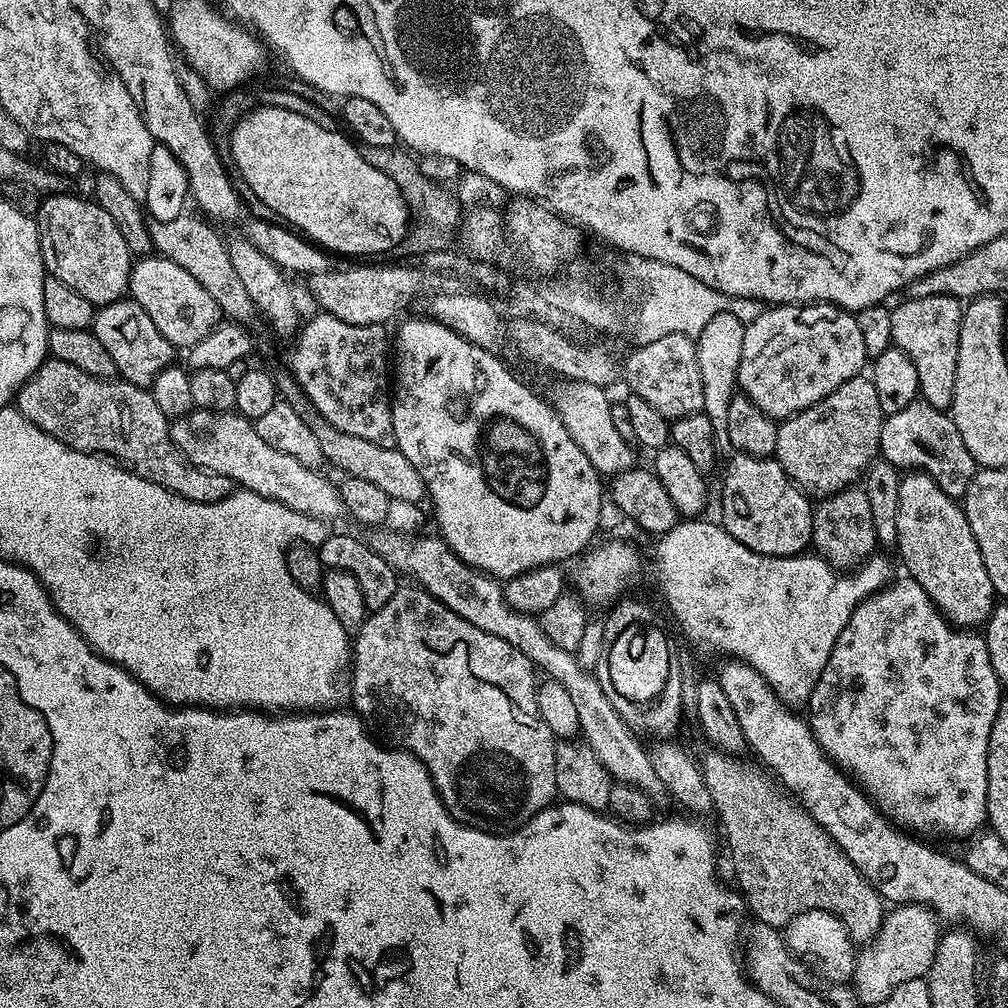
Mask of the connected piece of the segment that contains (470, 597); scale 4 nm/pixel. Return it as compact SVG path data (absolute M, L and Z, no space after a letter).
M376 530L366 543L397 573L413 576L415 583L430 593L435 600L440 600L454 614L466 618L470 626L478 626L478 630L486 630L486 634L494 634L494 638L502 638L502 642L510 642L514 650L526 654L526 658L534 666L544 667L543 675L566 686L566 694L574 701L578 713L580 732L588 748L594 750L598 762L606 766L613 781L630 784L641 788L651 798L653 805L660 806L666 800L666 791L661 779L654 772L648 758L649 749L640 745L641 737L610 706L610 698L602 694L602 686L596 680L595 671L583 668L576 659L575 652L562 650L562 646L554 646L550 638L546 638L546 630L542 630L539 619L527 616L514 610L506 602L501 581L494 576L471 568L462 558L458 558L448 549L439 535L433 536L404 535L387 530Z

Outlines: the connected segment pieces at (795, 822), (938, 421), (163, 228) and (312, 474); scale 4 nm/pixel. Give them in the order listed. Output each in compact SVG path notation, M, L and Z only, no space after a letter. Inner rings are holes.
M708 750L708 753L704 756L704 760L701 759L699 761L699 767L701 776L705 780L706 789L710 792L712 810L714 811L714 815L716 814L717 818L720 819L720 828L724 831L724 840L728 843L728 852L732 855L732 872L736 875L737 882L735 881L735 883L738 885L739 891L746 901L747 911L751 913L751 915L753 912L753 914L756 915L755 919L759 921L759 923L777 930L786 929L788 924L791 923L796 916L802 915L806 911L828 911L830 914L836 915L837 918L842 921L845 929L857 945L863 946L867 944L869 940L876 937L883 924L886 915L886 901L884 897L878 895L874 885L856 868L854 862L835 844L830 834L811 817L810 813L803 808L799 801L789 795L767 771L761 770L762 772L759 772L758 769L752 768L750 761L740 759L744 758L737 758L731 752Z
M923 398L910 402L910 406L898 410L898 414L884 417L879 455L899 470L925 472L953 498L964 497L966 486L970 486L978 470L970 450L966 450L966 442L962 442L962 434L958 434L958 426L954 426L951 415L943 408L930 406L930 402Z
M183 214L174 218L172 222L153 223L148 230L153 249L170 262L178 262L178 266L182 266L182 270L186 270L186 274L194 274L194 278L198 278L198 282L202 282L202 290L206 290L206 294L210 294L210 298L214 298L221 313L229 321L245 326L251 325L251 320L257 319L258 313L254 302L250 302L250 294L246 294L245 284L239 280L233 264L230 263L225 237L220 237L211 228L213 225L207 219L196 216Z
M196 408L171 421L170 435L172 444L195 468L230 478L233 485L243 491L262 494L262 498L282 502L292 510L318 516L325 522L345 515L340 489L323 476L323 471L302 466L302 462L290 458L290 454L282 454L282 450L274 450L274 446L262 442L255 423L235 410L215 412Z

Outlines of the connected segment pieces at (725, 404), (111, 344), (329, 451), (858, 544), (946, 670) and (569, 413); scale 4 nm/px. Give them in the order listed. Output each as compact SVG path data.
M732 312L716 314L706 324L706 330L695 337L698 350L698 371L702 373L702 402L706 418L710 418L710 426L715 430L717 449L724 452L731 449L729 431L726 430L726 417L730 415L730 402L737 395L738 362L742 358L742 342L745 325L734 318Z
M131 298L99 305L95 309L90 331L110 353L116 367L116 376L127 384L151 389L154 378L158 378L162 370L173 367L172 344L162 338L162 333L158 331L158 326L154 326L150 314L146 314L146 310L142 310L142 306L138 306Z
M315 414L309 415L307 422L310 430L314 430L314 438L318 438L318 446L322 446L325 461L329 465L332 463L340 474L363 478L364 481L379 486L391 500L420 504L425 499L422 474L418 474L418 470L410 466L410 458L406 458L406 454L402 454L399 448L392 444L366 442L366 438L354 438L330 426L330 422L326 422L321 416Z
M863 487L843 488L833 496L823 497L815 505L812 513L811 547L831 568L837 570L855 570L874 555L878 548L874 517Z
M907 574L901 577L901 580L900 577L893 579L885 588L881 588L872 596L867 596L854 610L854 614L850 614L850 622L846 622L842 634L838 634L838 642L834 642L834 650L830 650L830 658L810 694L806 705L806 721L818 746L838 769L846 770L847 775L854 778L855 783L867 793L869 799L893 824L912 834L929 832L932 836L972 838L985 827L988 818L986 758L990 746L990 730L1000 709L1002 685L994 674L994 666L990 662L990 654L983 635L973 634L968 630L957 630L936 609L930 594L926 594L926 590L918 586L918 582L914 582Z
M569 380L560 382L556 393L550 396L550 403L562 418L566 430L570 430L570 438L574 438L574 442L578 442L579 448L582 449L582 454L590 458L590 466L594 466L594 470L599 472L601 477L611 478L633 467L634 448L631 443L622 440L617 428L614 427L614 418L610 418L613 401L608 400L604 392L607 391L599 384Z

